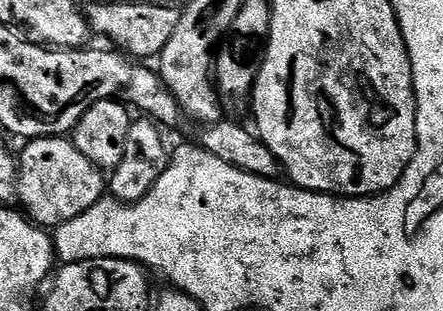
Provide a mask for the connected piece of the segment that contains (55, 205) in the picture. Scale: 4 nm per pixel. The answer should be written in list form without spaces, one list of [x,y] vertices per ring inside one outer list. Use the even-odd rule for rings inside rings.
[[[56,136],[54,138],[33,138],[26,143],[23,151],[18,151],[17,165],[19,168],[19,197],[18,205],[22,213],[34,225],[40,228],[54,228],[81,216],[88,208],[93,208],[97,200],[105,196],[105,174],[99,167],[93,165],[75,147],[74,141],[67,136]]]

